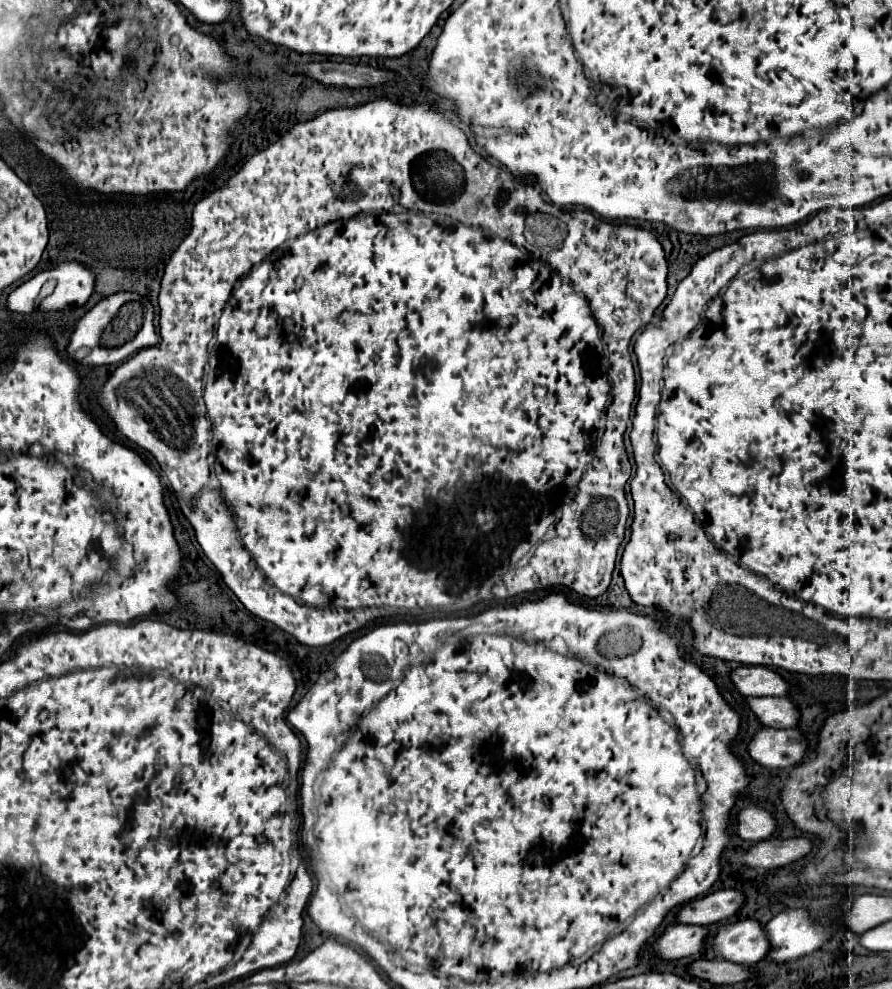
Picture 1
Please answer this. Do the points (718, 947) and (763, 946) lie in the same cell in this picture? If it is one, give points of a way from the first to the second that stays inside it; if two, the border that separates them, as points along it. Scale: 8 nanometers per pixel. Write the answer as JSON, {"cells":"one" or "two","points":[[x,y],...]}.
{"cells":"one","points":[[751,954]]}

